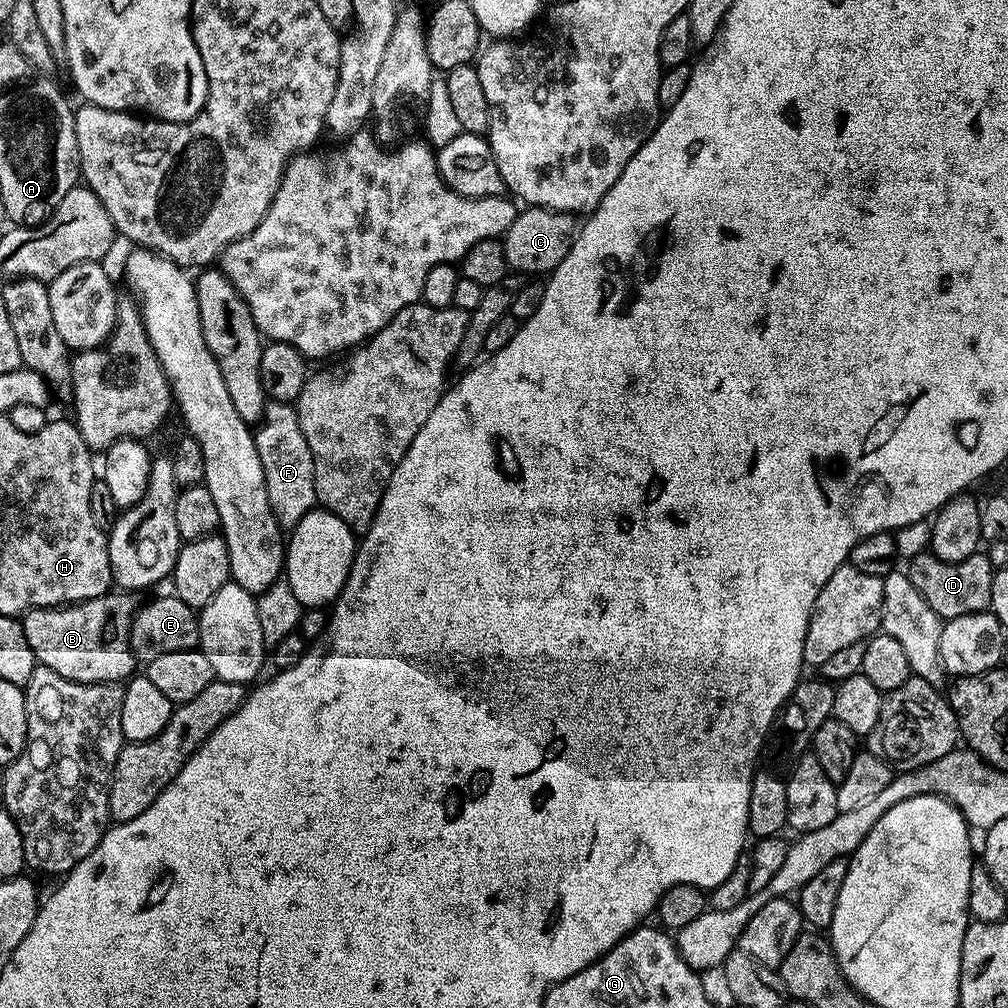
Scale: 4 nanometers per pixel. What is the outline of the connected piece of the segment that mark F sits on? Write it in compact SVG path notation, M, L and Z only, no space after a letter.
M279 402L269 403L254 435L276 521L281 529L292 530L318 504L314 490L314 458L310 454L310 446L306 446L306 434L302 434L295 407Z

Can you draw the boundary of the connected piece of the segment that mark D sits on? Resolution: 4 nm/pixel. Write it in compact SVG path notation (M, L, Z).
M927 550L908 560L906 571L910 582L914 582L914 590L926 598L930 610L934 610L934 614L938 614L943 621L991 609L994 569L990 558L983 551L976 552L962 562L942 562L942 558Z

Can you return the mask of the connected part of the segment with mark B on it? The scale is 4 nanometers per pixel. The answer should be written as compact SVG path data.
M110 590L104 596L59 608L33 608L24 613L22 623L26 642L43 667L79 684L120 684L137 671L130 634L132 617L138 611L135 595Z

